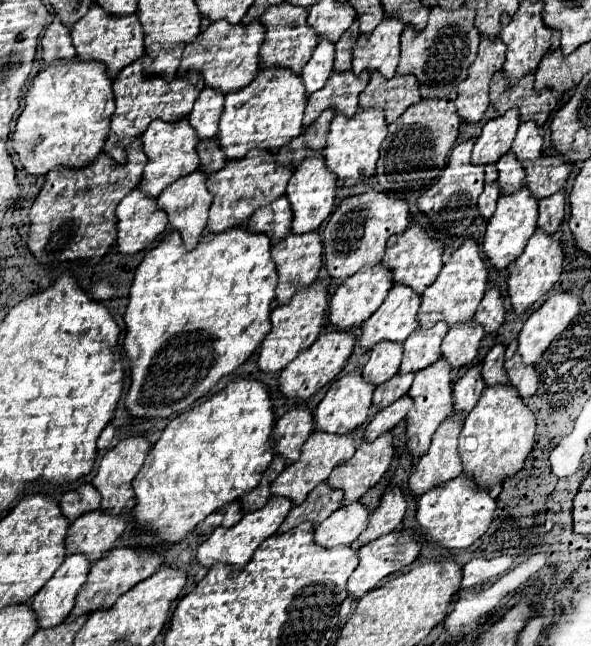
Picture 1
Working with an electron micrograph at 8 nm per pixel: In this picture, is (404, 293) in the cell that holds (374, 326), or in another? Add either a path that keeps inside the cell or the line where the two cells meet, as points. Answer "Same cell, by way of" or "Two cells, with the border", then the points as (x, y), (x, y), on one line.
Same cell, by way of (374, 319)

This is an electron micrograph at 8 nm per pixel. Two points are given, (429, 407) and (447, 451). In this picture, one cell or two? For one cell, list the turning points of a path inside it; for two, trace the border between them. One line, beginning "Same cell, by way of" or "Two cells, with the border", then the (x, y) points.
Two cells, with the border (416, 460), (427, 454), (435, 431), (441, 423), (448, 419), (448, 416), (454, 415), (454, 412)

